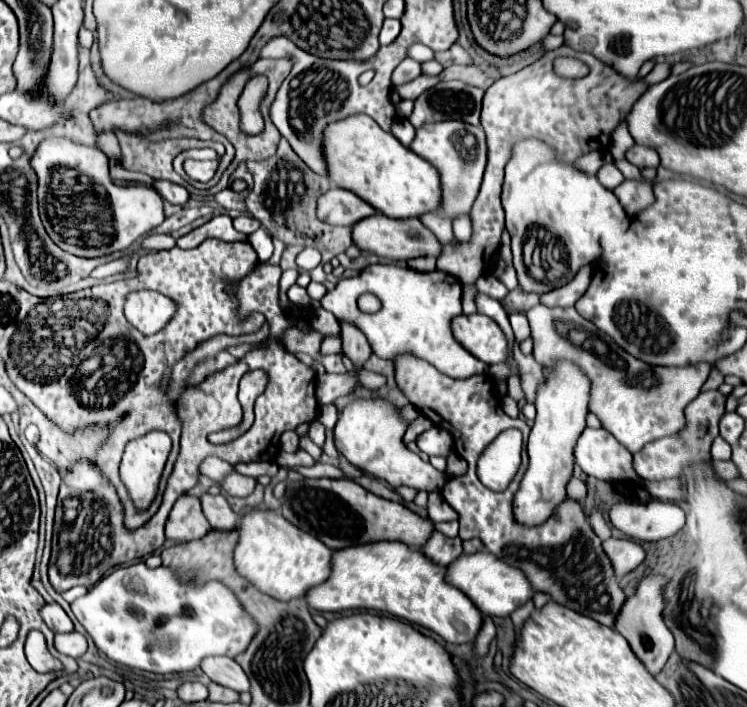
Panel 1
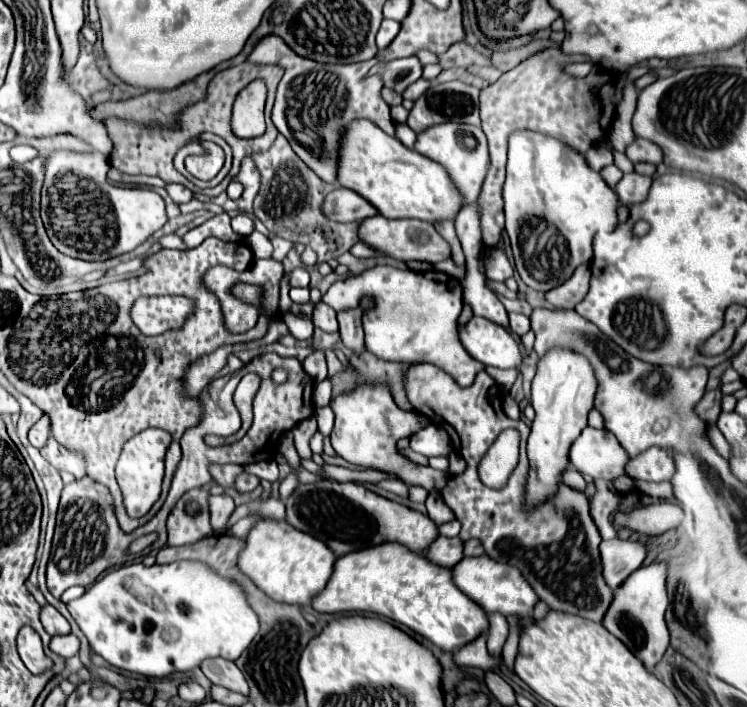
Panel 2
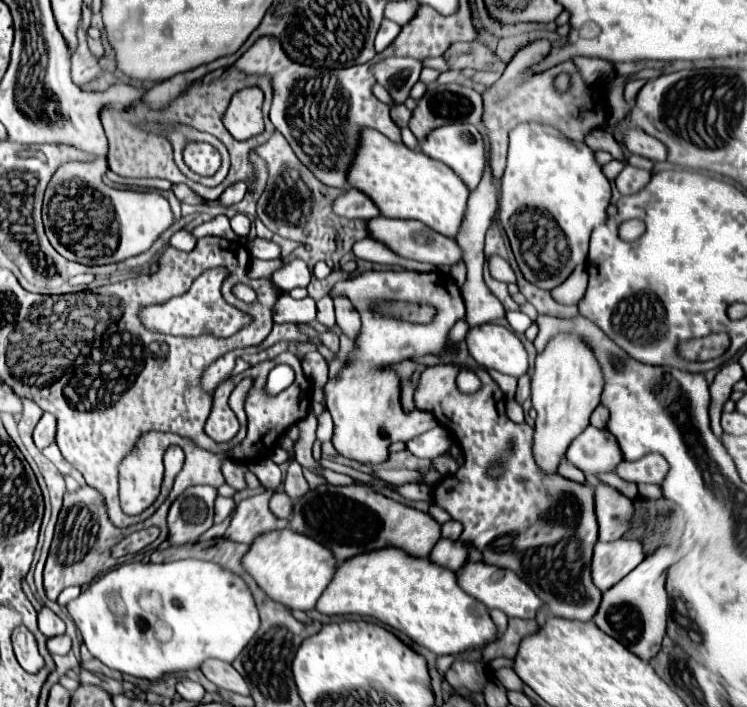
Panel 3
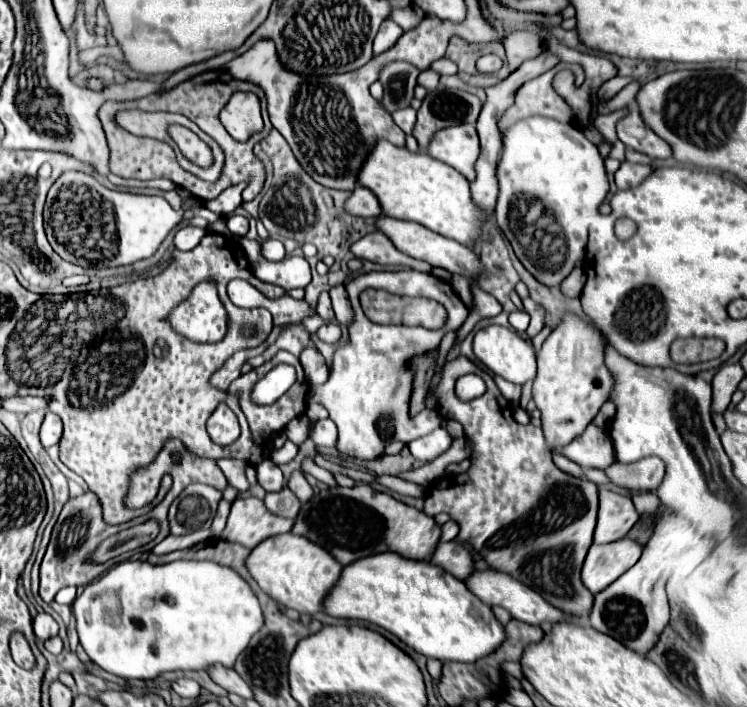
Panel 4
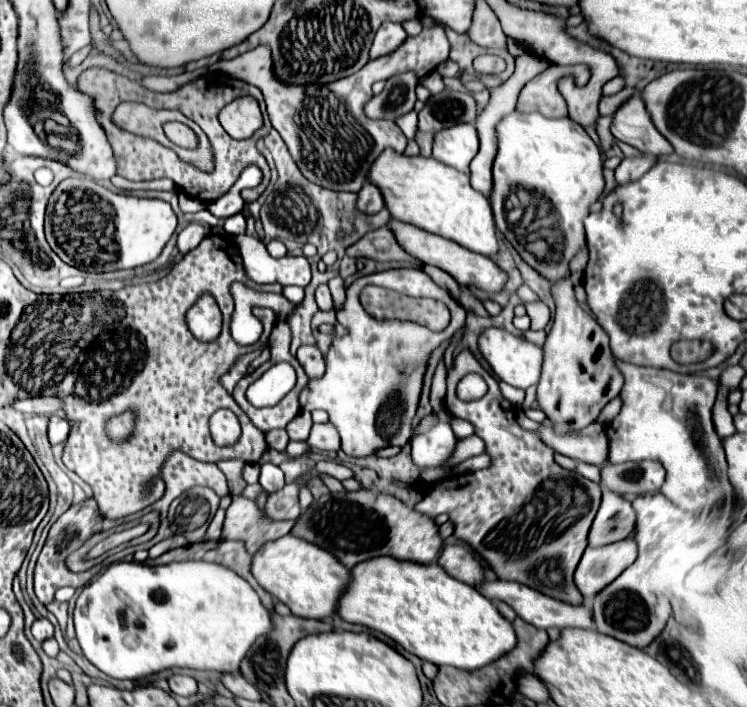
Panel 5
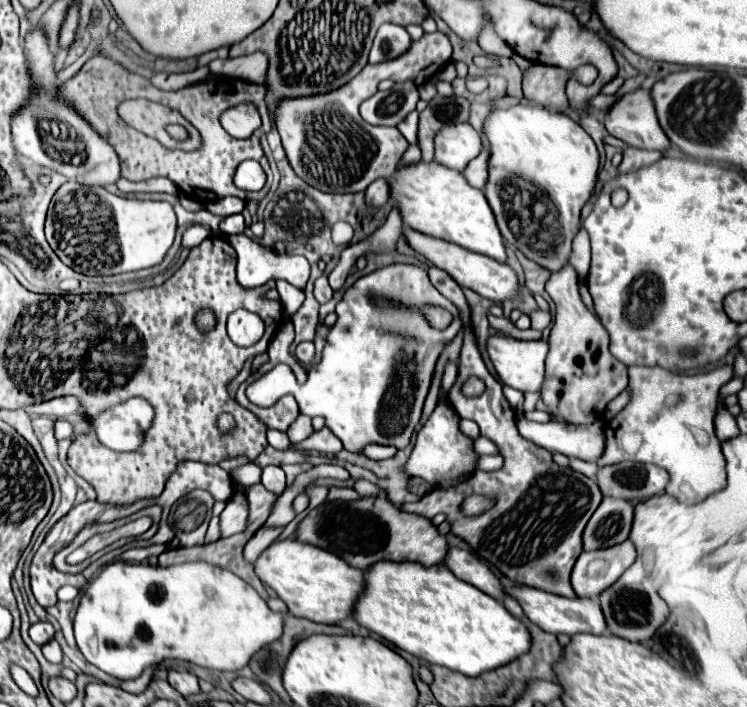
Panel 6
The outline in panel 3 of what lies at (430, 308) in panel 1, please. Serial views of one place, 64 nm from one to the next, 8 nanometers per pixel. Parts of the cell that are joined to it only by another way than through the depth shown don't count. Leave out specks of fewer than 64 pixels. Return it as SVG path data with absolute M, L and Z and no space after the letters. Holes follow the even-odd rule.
M412 270L362 272L354 278L336 282L330 292L348 296L362 318L362 334L358 336L352 364L344 368L334 380L328 380L328 384L324 386L326 408L334 418L332 444L336 452L348 460L356 460L362 464L384 464L390 456L388 448L392 442L412 439L421 433L404 431L405 421L409 415L404 413L400 406L400 380L394 372L386 370L384 366L410 360L416 354L444 356L452 348L448 332L452 330L456 320L460 320L466 314L462 294L456 280L452 280L446 274L422 274ZM382 302L428 304L436 310L436 314L428 324L414 324L378 312L376 306L380 306ZM462 370L456 378L458 389L462 393L471 394L479 390L481 382L472 370Z

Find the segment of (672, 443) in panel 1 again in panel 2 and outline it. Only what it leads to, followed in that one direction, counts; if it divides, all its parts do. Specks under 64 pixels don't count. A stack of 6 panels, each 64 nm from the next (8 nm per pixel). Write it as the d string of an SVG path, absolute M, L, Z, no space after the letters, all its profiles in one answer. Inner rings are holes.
M710 390L702 396L702 400L696 404L694 412L700 416L700 420L706 424L706 428L710 428L712 424L716 424L718 414L720 414L720 404L722 404L722 392L720 390ZM648 448L644 450L644 454L638 454L628 462L626 472L634 480L646 480L646 482L670 480L672 474L676 472L674 452L664 448Z

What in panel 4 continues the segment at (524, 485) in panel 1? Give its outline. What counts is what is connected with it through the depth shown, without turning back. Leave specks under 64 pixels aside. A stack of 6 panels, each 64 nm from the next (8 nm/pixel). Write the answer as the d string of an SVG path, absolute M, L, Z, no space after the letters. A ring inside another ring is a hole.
M566 314L556 330L546 338L536 360L538 374L534 378L532 398L540 410L544 440L548 442L548 448L556 452L586 430L610 396L614 380L604 366L604 336L590 322Z

